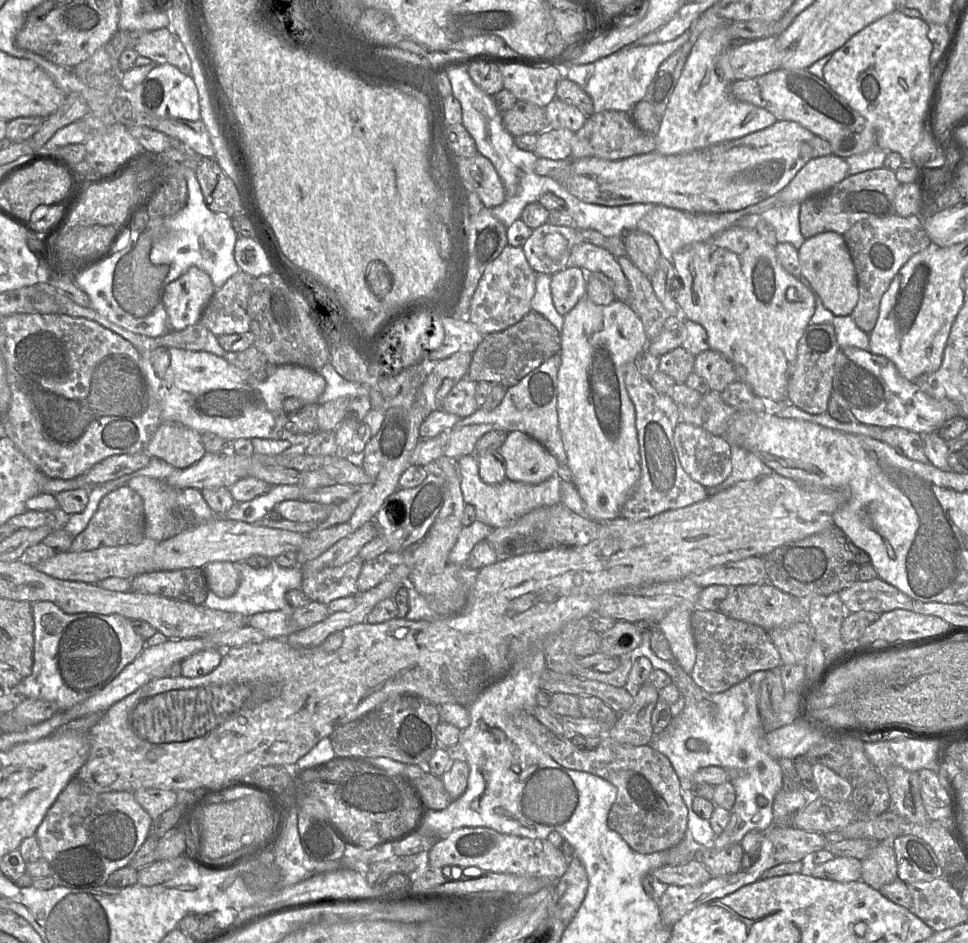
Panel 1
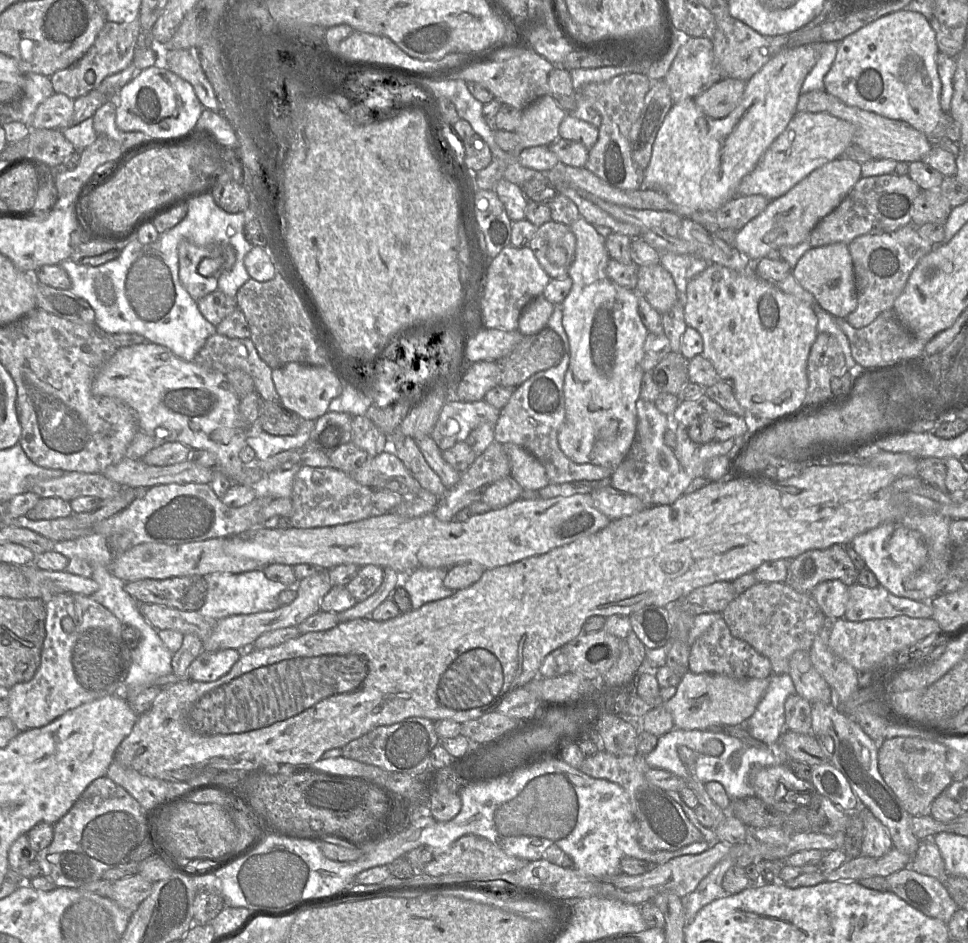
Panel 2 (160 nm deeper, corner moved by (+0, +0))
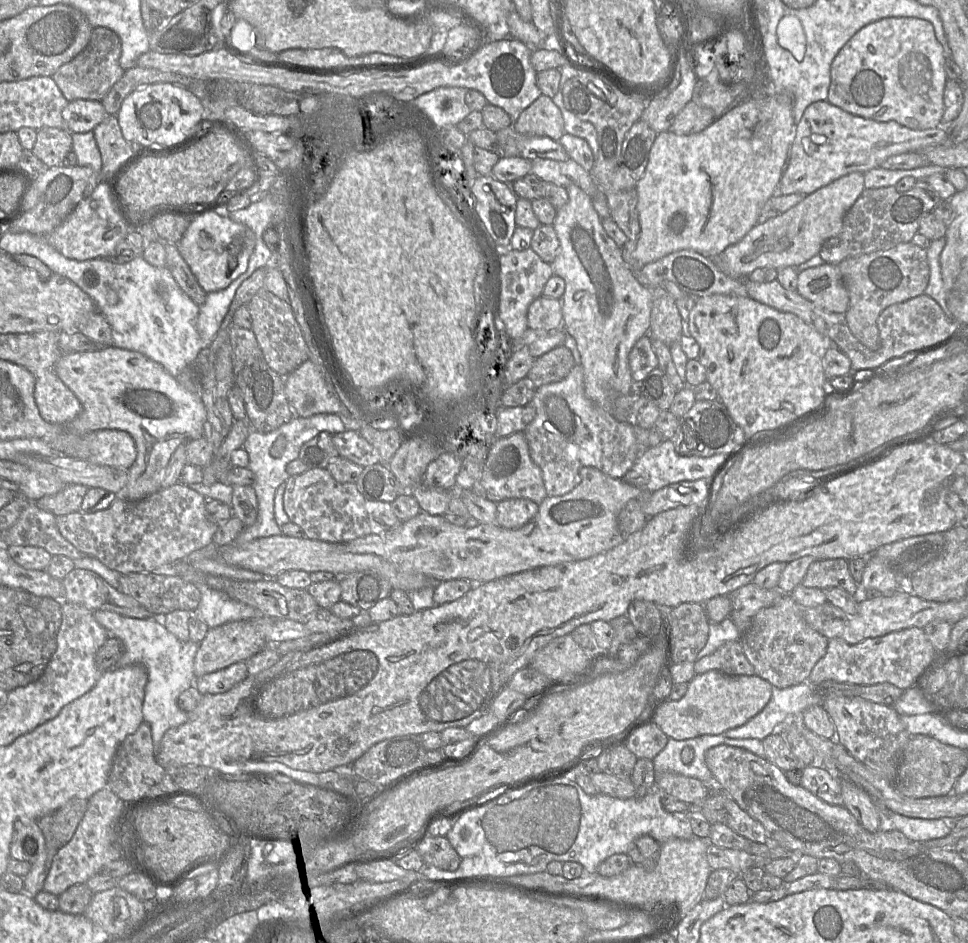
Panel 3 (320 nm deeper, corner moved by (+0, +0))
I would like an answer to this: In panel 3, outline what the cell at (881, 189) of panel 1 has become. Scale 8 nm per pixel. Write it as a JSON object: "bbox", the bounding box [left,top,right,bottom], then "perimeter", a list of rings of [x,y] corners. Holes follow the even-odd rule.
{"bbox":[819,180,941,265],"perimeter":[[[917,180],[914,188],[906,192],[897,191],[895,186],[865,188],[845,214],[840,233],[822,245],[819,256],[825,263],[839,265],[850,257],[888,250],[900,243],[911,242],[918,233],[921,219],[931,213],[941,200],[926,180]]]}

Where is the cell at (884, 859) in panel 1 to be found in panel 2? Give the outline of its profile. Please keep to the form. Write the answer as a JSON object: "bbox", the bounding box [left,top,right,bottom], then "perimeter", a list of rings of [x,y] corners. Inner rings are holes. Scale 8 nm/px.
{"bbox":[861,808,893,857],"perimeter":[[[864,808],[864,826],[861,855],[880,857],[893,848],[887,828],[867,808]]]}

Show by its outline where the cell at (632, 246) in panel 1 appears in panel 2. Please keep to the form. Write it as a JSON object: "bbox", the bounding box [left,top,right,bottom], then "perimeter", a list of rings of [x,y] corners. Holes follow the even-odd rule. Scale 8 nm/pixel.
{"bbox":[635,264,678,315],"perimeter":[[[661,264],[639,266],[635,292],[641,293],[661,315],[678,299],[673,278]]]}

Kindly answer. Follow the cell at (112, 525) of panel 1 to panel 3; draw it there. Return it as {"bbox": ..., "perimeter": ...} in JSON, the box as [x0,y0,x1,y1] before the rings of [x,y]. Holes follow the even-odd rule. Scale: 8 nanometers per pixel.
{"bbox":[62,568,152,618],"perimeter":[[[75,568],[62,582],[62,601],[84,606],[93,612],[107,610],[130,618],[152,617],[134,598],[114,588],[90,570]]]}

